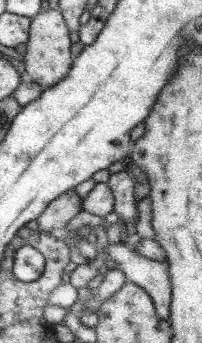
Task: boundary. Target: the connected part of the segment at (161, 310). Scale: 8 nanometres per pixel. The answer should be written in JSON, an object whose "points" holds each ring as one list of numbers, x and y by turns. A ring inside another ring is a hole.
{"points":[[122,242,109,244,106,254,116,261,117,269,126,275,126,281,142,287,152,298,156,314,165,320,170,319,172,285,167,263,135,253,132,247]]}

